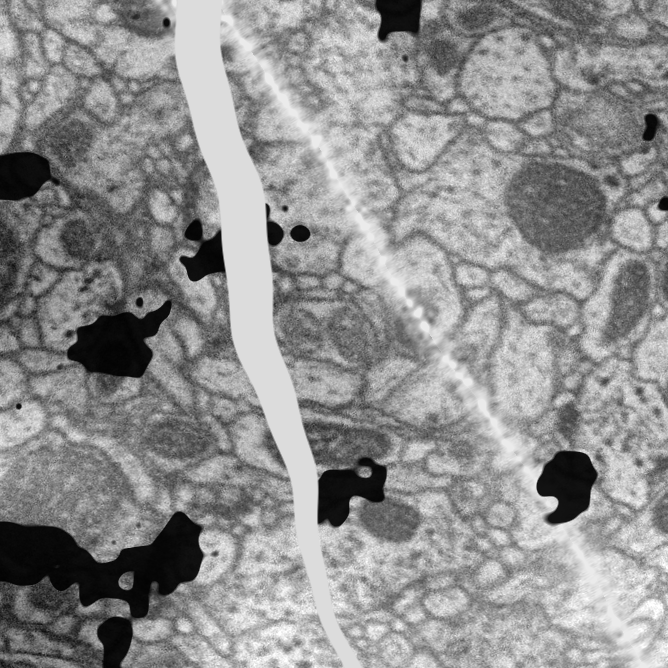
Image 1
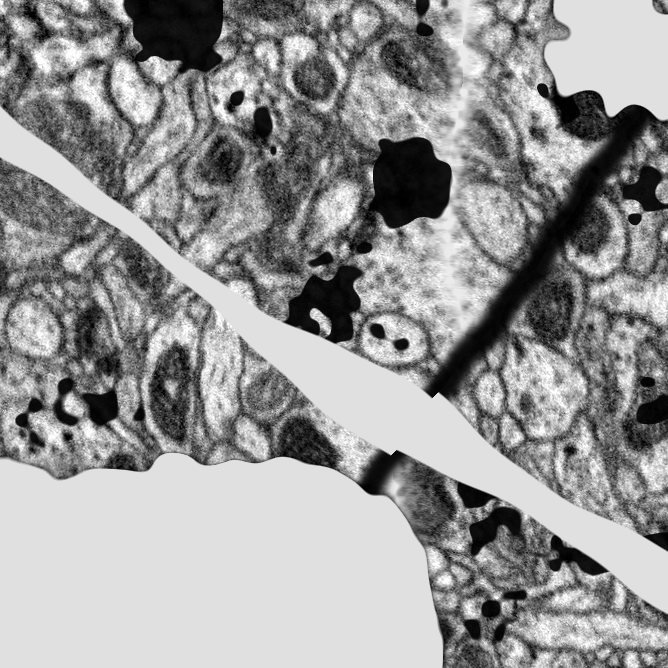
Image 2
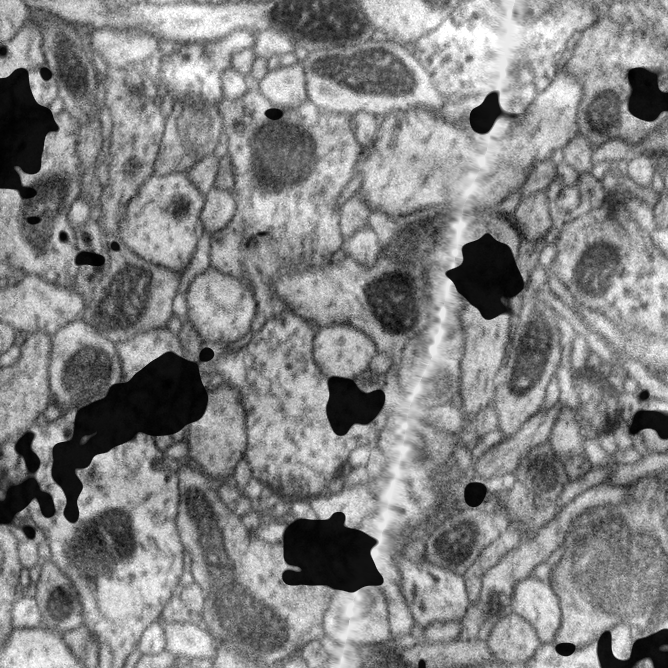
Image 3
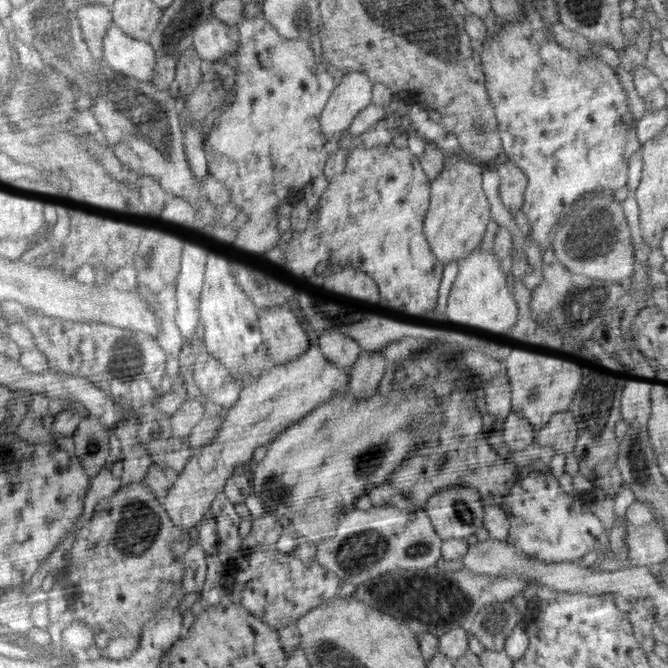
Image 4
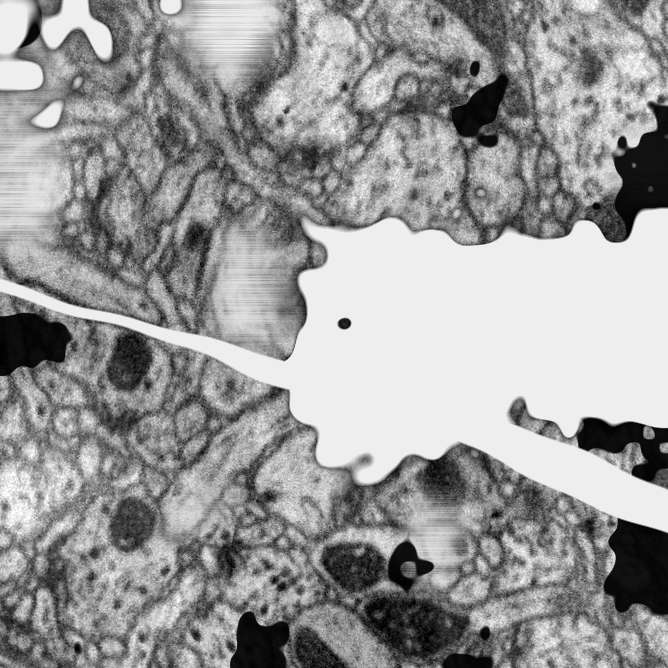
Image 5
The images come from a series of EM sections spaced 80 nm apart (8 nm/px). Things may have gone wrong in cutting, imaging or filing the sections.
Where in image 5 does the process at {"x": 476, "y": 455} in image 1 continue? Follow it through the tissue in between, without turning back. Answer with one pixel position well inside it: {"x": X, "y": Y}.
{"x": 190, "y": 419}

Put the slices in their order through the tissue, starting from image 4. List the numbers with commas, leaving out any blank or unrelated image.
4, 5, 3, 2, 1

